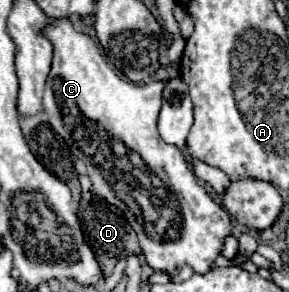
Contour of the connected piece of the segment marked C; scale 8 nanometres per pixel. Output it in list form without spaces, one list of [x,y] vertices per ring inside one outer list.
[[[49,18],[47,26],[41,30],[45,38],[53,44],[53,64],[47,78],[47,90],[43,96],[43,110],[49,118],[49,124],[55,132],[63,132],[65,140],[71,142],[75,118],[85,116],[101,124],[111,136],[119,138],[129,150],[137,152],[145,164],[163,180],[165,188],[169,188],[181,206],[181,234],[173,238],[173,242],[153,242],[145,230],[141,230],[139,222],[133,222],[133,230],[137,232],[139,244],[143,248],[143,256],[147,264],[155,272],[173,274],[181,266],[189,264],[197,274],[207,274],[219,256],[221,240],[231,234],[231,218],[217,204],[209,192],[197,182],[193,170],[183,160],[179,148],[165,144],[157,132],[157,118],[161,110],[161,90],[165,90],[165,82],[151,82],[143,86],[135,86],[119,75],[113,64],[107,62],[105,54],[97,48],[97,44],[83,32],[73,28],[71,18]]]

